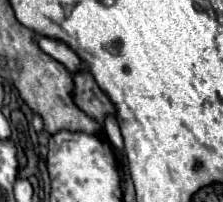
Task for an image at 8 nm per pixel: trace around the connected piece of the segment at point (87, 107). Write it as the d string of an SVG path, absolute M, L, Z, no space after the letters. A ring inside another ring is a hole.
M81 72L73 76L75 82L75 104L89 114L91 118L103 122L105 114L115 114L115 108L111 100L97 88L93 76L89 72Z

